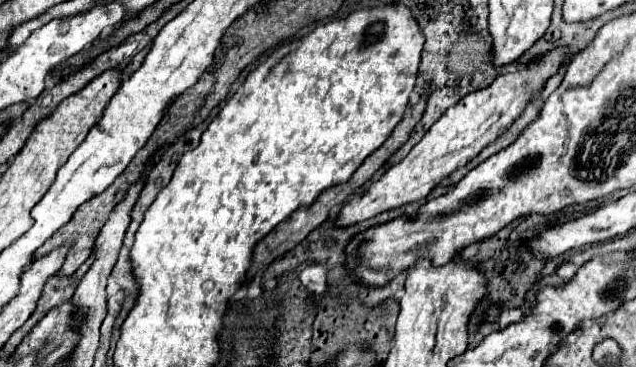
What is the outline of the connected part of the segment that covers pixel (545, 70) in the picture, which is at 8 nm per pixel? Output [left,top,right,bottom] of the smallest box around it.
[336,48,566,228]

